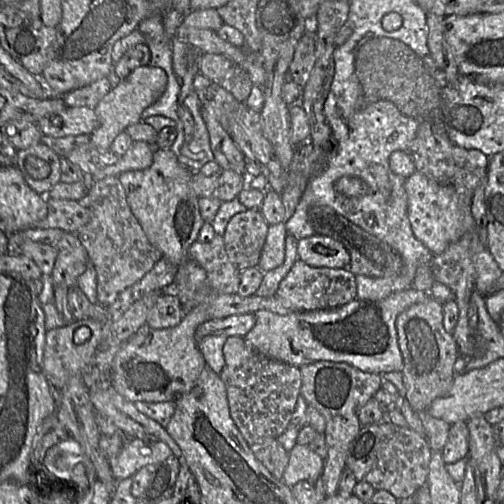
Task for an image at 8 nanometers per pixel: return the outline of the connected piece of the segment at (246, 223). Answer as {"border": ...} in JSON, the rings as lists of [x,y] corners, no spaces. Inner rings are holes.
{"border":[[[259,209],[246,210],[230,219],[223,234],[224,246],[230,262],[240,271],[258,265],[268,229]]]}

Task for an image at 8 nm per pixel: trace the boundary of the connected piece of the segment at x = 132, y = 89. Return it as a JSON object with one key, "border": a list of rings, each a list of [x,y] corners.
{"border":[[[150,65],[136,68],[129,76],[122,79],[94,107],[98,117],[98,126],[90,134],[90,139],[95,147],[101,151],[109,151],[116,136],[128,126],[141,121],[143,111],[163,95],[167,85],[168,76],[166,71],[163,68]]]}

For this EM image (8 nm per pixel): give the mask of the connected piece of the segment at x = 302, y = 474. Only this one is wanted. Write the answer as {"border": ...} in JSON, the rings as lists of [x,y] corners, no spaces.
{"border":[[[296,443],[289,455],[282,482],[292,488],[300,481],[321,477],[324,459],[304,445]]]}

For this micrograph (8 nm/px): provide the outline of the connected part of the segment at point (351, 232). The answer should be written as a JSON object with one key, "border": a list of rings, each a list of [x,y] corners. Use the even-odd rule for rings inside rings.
{"border":[[[312,205],[308,209],[308,221],[315,234],[328,236],[340,242],[350,254],[346,267],[355,276],[365,275],[373,278],[397,276],[403,268],[401,255],[387,243],[366,232],[328,206]]]}

